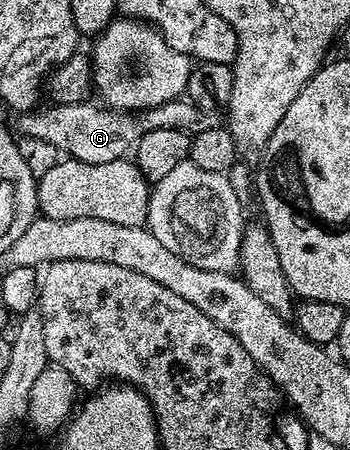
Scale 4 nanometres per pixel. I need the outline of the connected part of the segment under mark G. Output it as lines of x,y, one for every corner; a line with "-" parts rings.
185,97
164,103
162,107
155,107
152,111
134,115
118,113
101,105
96,107
93,101
48,106
22,114
20,134
47,141
55,145
58,152
64,153
70,159
87,161
87,165
103,165
103,161
126,158
151,129
179,129
192,137
203,133
203,129
219,127
223,123
221,111
204,111

